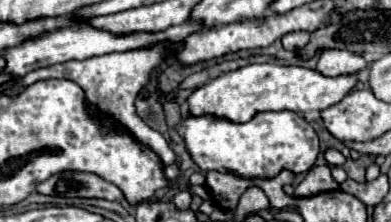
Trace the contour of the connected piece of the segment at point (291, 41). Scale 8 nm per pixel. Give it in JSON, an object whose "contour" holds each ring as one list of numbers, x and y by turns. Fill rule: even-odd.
{"contour":[[299,30,299,32,289,32,283,36,283,48,285,50,301,50,309,44,309,32]]}

